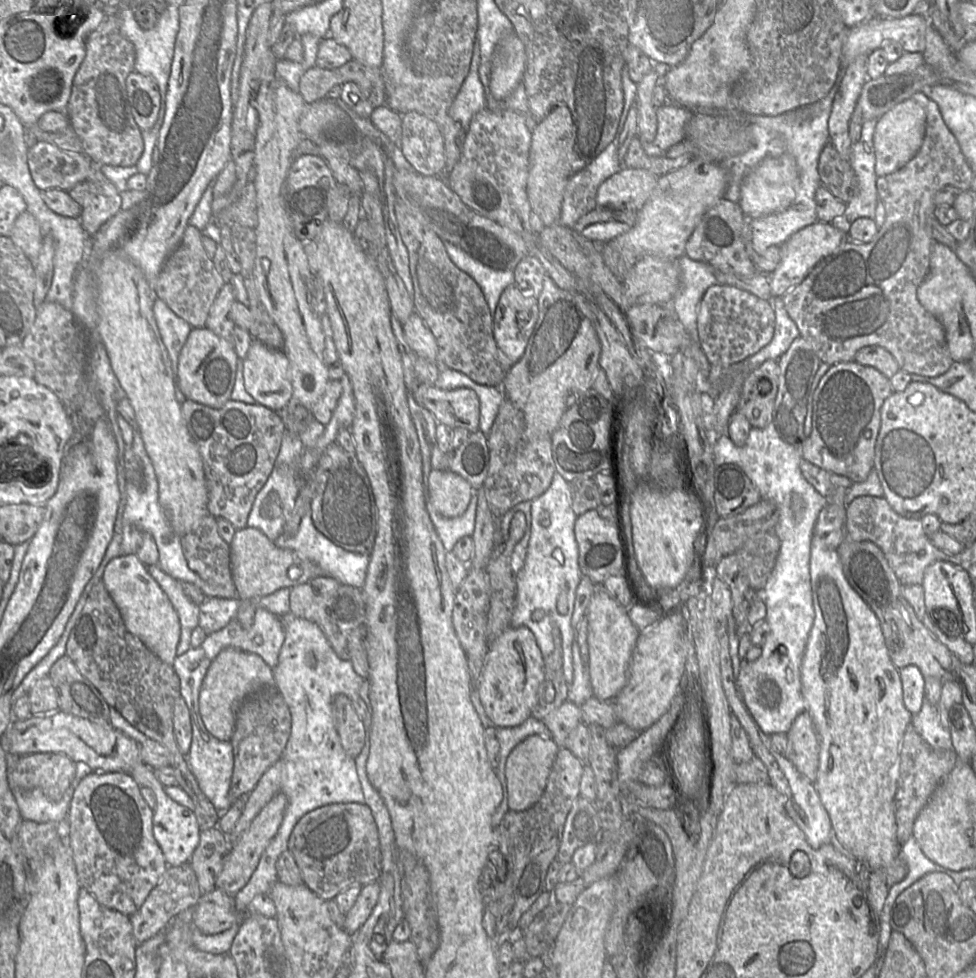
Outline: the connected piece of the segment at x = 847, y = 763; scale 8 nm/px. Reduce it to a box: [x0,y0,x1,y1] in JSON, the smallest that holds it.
[801,535,912,889]

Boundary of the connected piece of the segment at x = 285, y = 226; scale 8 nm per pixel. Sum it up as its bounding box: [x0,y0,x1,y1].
[253,74,329,414]

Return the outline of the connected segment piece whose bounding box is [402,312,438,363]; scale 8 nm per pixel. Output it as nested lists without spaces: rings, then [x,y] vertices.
[[[417,312],[409,316],[402,324],[402,329],[407,344],[419,357],[438,363],[438,346],[435,337]]]

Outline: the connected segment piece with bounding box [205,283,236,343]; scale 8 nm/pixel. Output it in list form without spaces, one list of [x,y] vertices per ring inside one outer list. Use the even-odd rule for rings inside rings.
[[[231,283],[223,284],[209,310],[205,323],[205,327],[231,343],[235,324],[230,320],[229,312],[235,300],[233,285]]]

